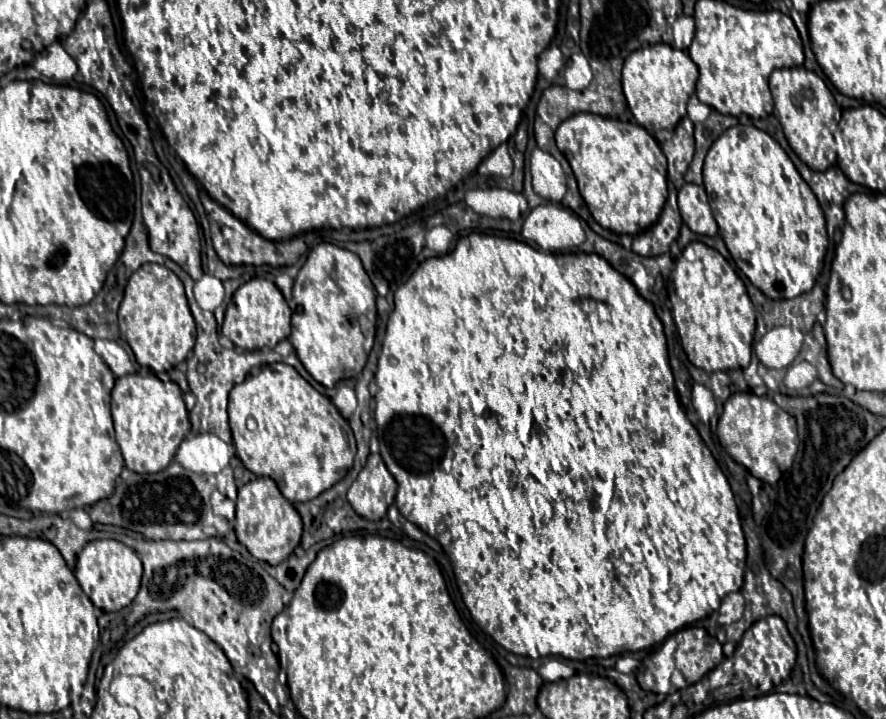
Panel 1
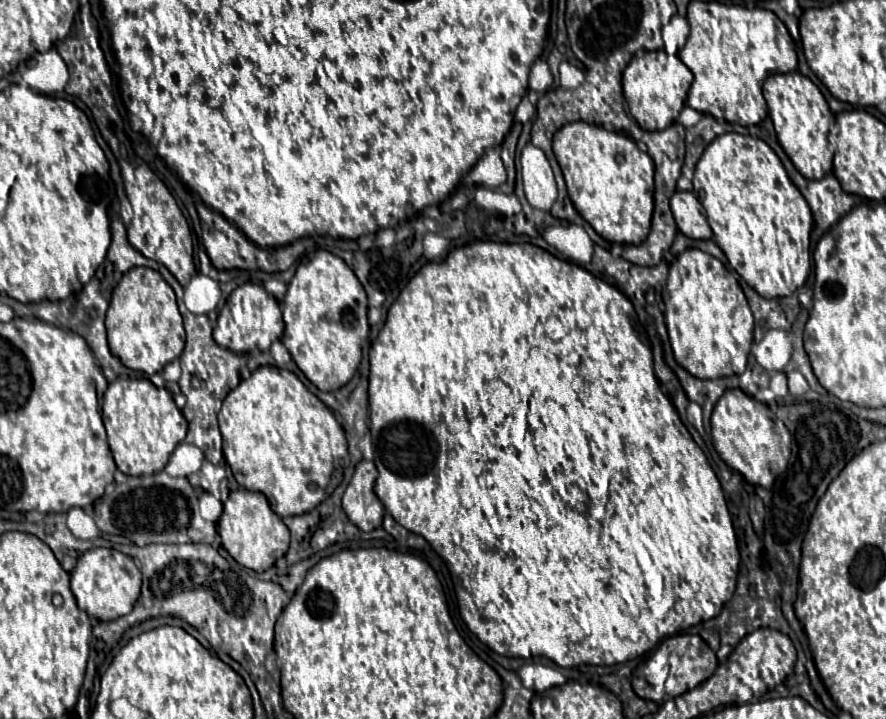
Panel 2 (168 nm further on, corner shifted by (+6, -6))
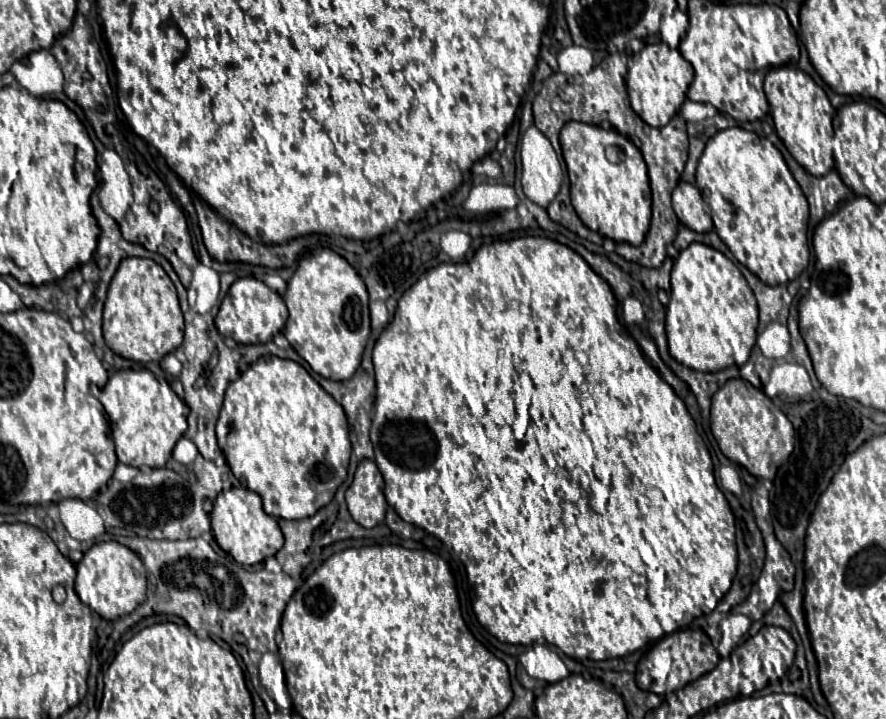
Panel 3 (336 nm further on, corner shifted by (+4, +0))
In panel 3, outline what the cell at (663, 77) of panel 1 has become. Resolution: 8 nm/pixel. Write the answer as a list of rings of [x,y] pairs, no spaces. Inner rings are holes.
[[[664,42],[648,44],[638,54],[632,56],[632,64],[626,76],[630,106],[646,124],[664,126],[686,100],[686,92],[692,84],[692,78],[694,68],[678,50],[672,50]]]

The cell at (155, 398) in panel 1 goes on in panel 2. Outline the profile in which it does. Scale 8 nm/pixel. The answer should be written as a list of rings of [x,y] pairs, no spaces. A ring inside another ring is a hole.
[[[116,378],[114,382],[110,382],[104,394],[102,418],[116,466],[128,476],[160,472],[174,448],[186,438],[188,430],[188,422],[174,404],[173,395],[164,387],[154,386],[146,378]]]

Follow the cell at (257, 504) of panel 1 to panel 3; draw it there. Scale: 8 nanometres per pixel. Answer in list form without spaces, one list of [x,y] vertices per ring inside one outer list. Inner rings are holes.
[[[240,486],[220,492],[214,502],[214,510],[210,512],[210,520],[212,534],[220,548],[244,566],[264,562],[268,556],[274,556],[284,546],[284,534],[278,522],[262,510],[262,498],[248,488]]]

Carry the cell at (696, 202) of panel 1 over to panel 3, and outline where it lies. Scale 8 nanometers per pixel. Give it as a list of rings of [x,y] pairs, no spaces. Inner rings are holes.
[[[680,182],[676,186],[676,190],[672,192],[672,208],[678,220],[694,232],[710,232],[714,228],[702,194],[694,184]]]

